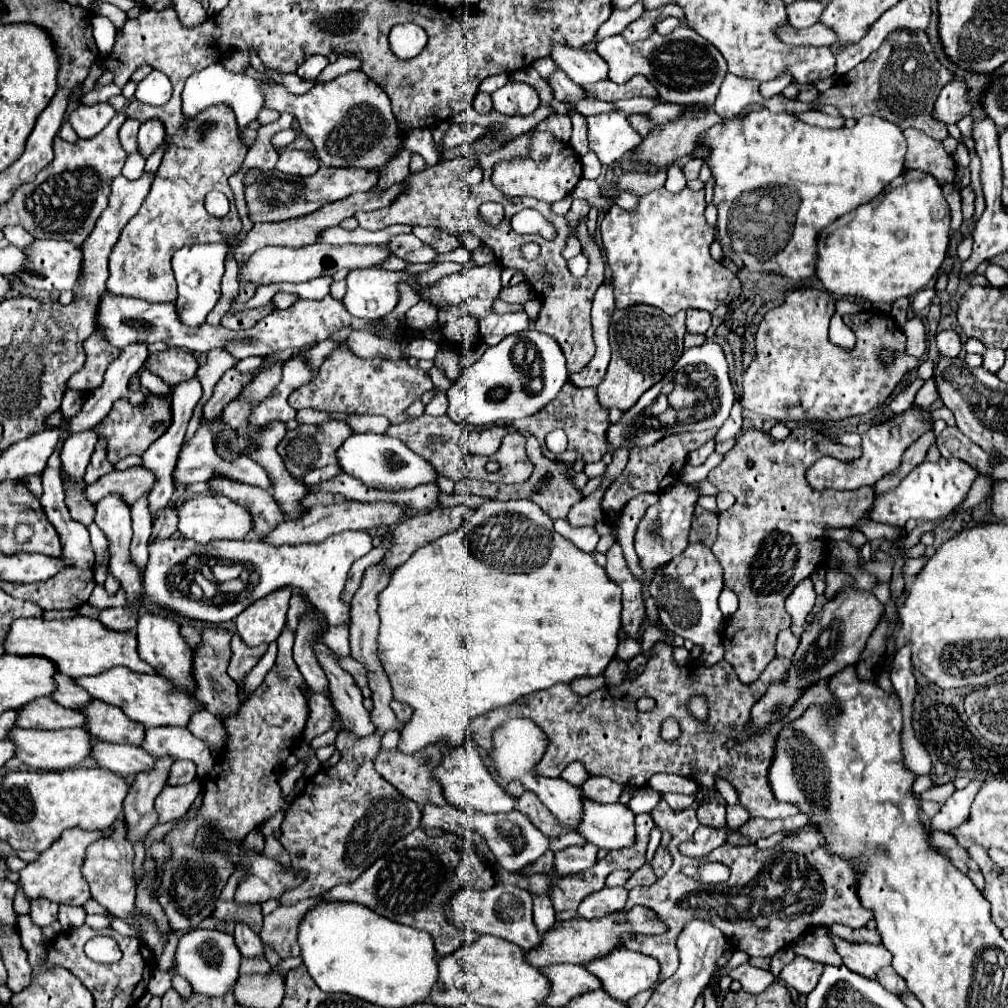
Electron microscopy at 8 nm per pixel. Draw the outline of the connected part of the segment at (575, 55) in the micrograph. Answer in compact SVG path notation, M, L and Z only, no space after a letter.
M555 45L551 49L551 59L577 85L587 85L607 79L607 65L605 61L601 61L601 57L597 57L595 51L583 51L569 45Z

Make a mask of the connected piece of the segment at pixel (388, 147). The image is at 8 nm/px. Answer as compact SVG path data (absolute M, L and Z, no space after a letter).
M347 71L345 75L339 75L327 83L315 83L315 87L305 95L291 95L291 93L285 93L285 89L273 87L273 85L267 85L265 91L269 93L269 97L265 97L265 107L275 109L279 113L295 115L301 131L313 141L319 161L327 167L377 169L385 165L393 149L397 151L397 147L401 145L401 133L391 113L391 103L387 93L375 81L371 81L363 71Z

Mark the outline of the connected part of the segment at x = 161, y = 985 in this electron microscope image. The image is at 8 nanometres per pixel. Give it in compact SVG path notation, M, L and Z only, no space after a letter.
M155 971L153 977L151 977L151 981L149 981L147 991L149 991L153 997L161 997L169 987L171 987L171 971L169 971L169 973Z

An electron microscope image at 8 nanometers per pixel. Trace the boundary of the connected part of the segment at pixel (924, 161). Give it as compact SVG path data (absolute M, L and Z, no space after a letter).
M905 129L903 135L909 145L905 169L927 171L941 187L953 183L953 157L943 149L941 141L935 141L925 133L917 133L917 129Z

